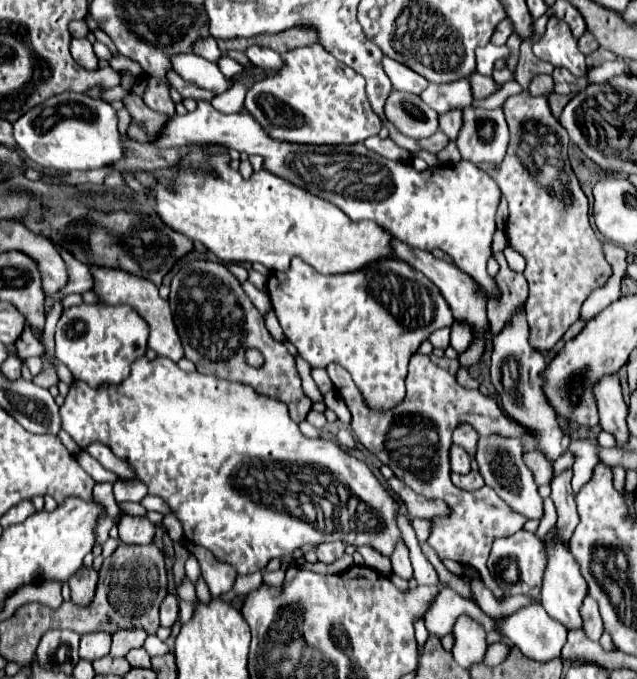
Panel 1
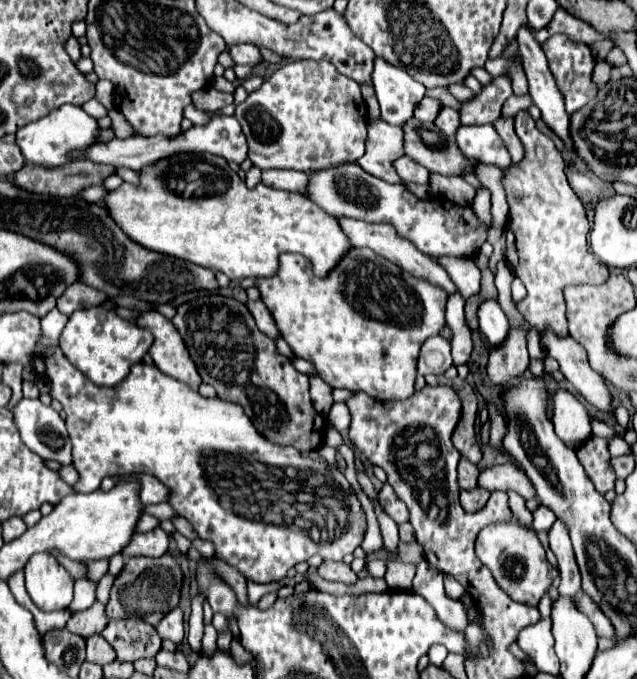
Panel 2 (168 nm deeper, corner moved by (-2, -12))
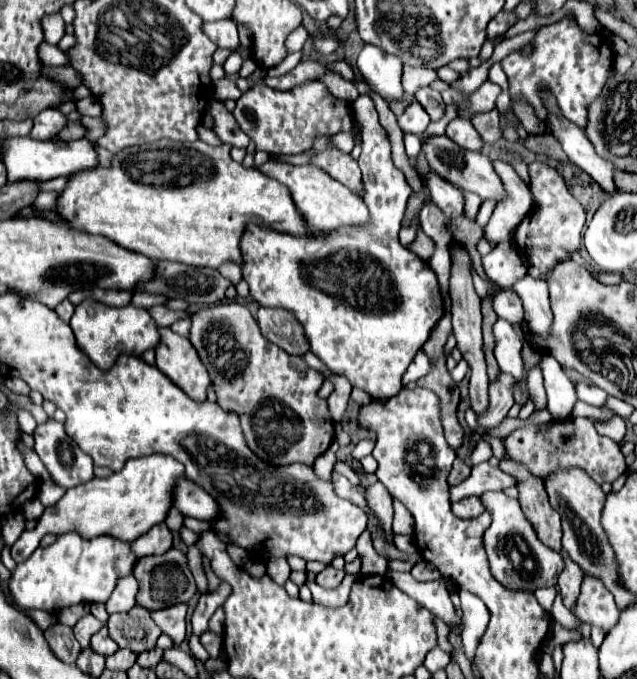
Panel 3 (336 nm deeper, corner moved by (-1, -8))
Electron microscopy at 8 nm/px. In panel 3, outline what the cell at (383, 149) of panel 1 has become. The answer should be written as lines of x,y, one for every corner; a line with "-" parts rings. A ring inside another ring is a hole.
434,172
428,174
426,184
430,188
430,194
432,194
434,204
444,212
446,218
462,216
462,210
464,210
464,194
460,190
456,190
450,182
442,180

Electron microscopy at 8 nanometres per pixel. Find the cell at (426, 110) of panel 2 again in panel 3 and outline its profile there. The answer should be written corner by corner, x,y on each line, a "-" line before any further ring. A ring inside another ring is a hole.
414,102
400,118
398,118
398,124
404,132
408,134
416,134
416,136
422,136
422,132
426,130
426,126
430,124
430,118
428,114
422,110
422,106
418,102

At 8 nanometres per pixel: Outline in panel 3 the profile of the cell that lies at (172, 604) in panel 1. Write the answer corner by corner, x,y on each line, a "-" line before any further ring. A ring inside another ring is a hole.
176,604
170,608
162,608
158,612
152,612
154,622
158,624
158,628
168,634
176,646
182,644
184,636
186,636
186,604

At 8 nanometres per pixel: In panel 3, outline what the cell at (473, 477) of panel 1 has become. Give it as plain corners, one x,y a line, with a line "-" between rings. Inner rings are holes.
470,496
470,498
464,498
460,502
454,502
452,512
458,518
476,518
476,516
480,516
484,512
484,506
482,506
478,496

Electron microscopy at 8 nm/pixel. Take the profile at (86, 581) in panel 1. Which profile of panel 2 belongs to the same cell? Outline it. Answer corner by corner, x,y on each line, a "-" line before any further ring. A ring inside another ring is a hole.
95,602
91,608
71,614
71,618
67,622
67,628
73,634
79,632
79,636
87,638
87,636
91,636
95,632
103,632
107,624
109,622
107,622
107,616
105,616
105,606
101,602

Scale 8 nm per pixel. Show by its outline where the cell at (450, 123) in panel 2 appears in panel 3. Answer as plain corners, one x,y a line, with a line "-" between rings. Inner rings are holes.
420,88
414,96
420,102
420,106
428,112
428,116
430,116
432,122
436,122
436,120
442,118
442,114
444,114
444,102
440,98
440,92
436,92
432,88

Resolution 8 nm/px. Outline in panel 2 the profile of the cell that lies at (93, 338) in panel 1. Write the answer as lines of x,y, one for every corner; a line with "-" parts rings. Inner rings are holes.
103,306
73,312
59,338
61,350
67,360
97,386
119,384
129,374
129,368
143,360
151,342
153,336
149,332
137,328
129,320
119,318
113,310
107,310

